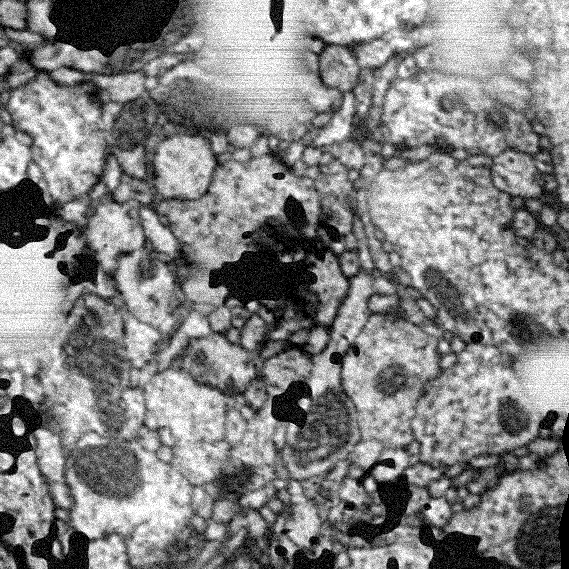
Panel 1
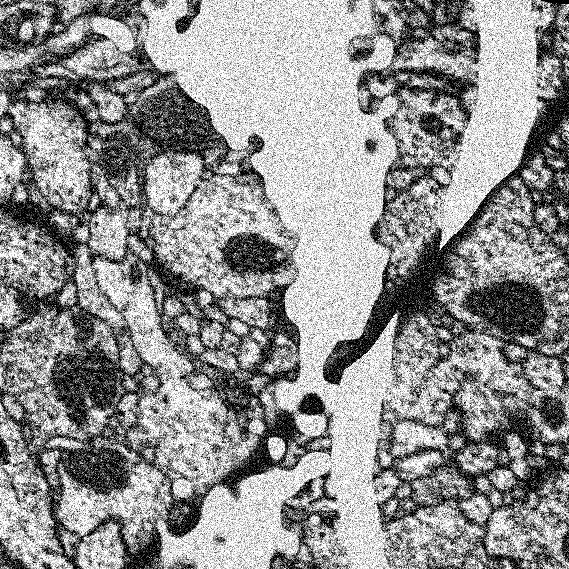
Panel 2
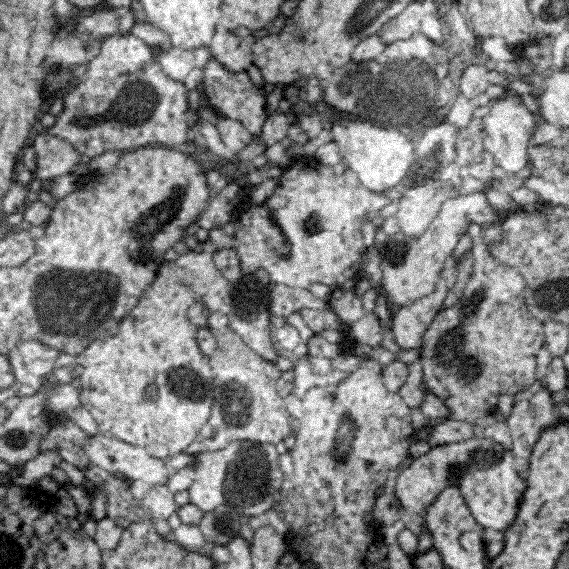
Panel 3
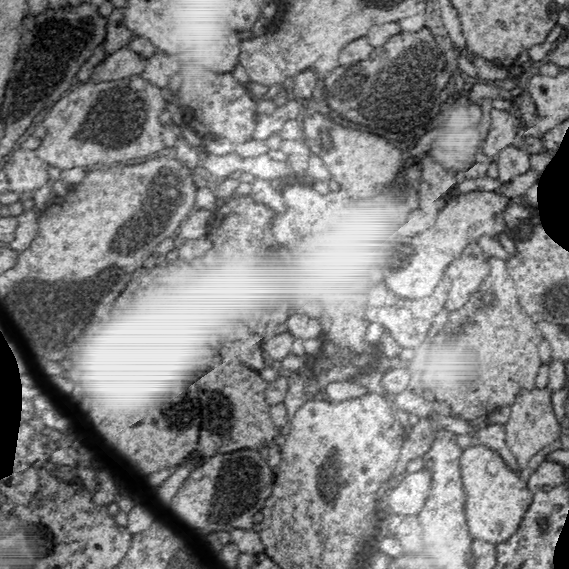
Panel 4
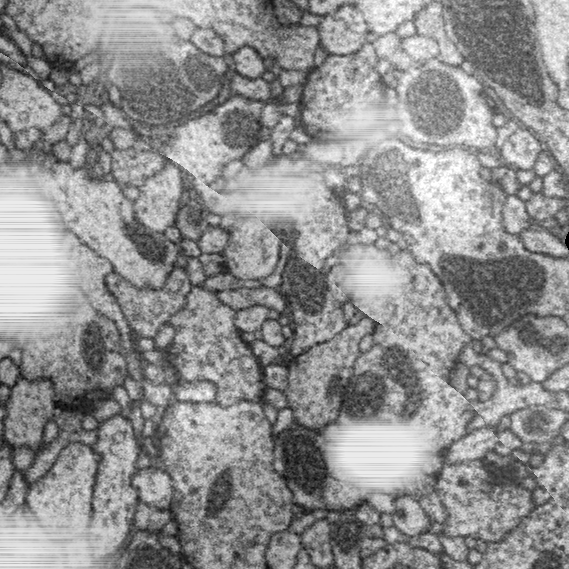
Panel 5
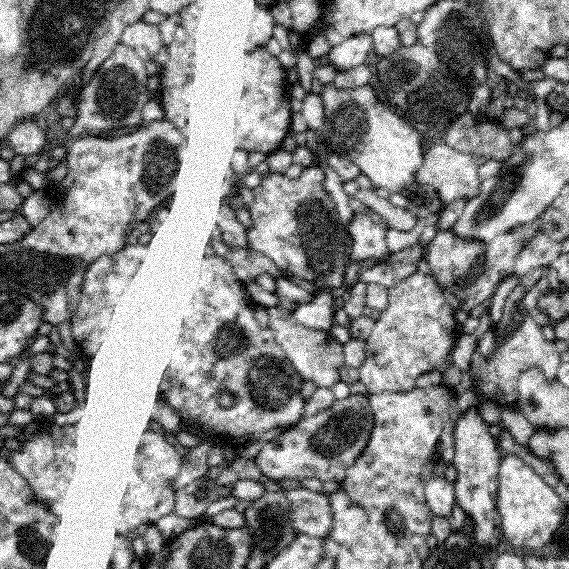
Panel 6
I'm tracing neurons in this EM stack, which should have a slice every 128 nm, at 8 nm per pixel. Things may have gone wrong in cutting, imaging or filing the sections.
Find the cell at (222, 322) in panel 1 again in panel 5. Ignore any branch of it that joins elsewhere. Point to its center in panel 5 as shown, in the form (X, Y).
(251, 321)

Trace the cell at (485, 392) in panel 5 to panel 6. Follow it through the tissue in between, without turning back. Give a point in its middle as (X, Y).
(41, 364)

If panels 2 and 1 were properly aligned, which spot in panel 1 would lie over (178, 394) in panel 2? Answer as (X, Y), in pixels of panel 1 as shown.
(183, 372)

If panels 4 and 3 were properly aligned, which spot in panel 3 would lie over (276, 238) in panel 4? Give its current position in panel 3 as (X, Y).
(292, 230)

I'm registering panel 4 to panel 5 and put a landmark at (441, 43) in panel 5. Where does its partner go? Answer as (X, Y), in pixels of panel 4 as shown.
(111, 58)

